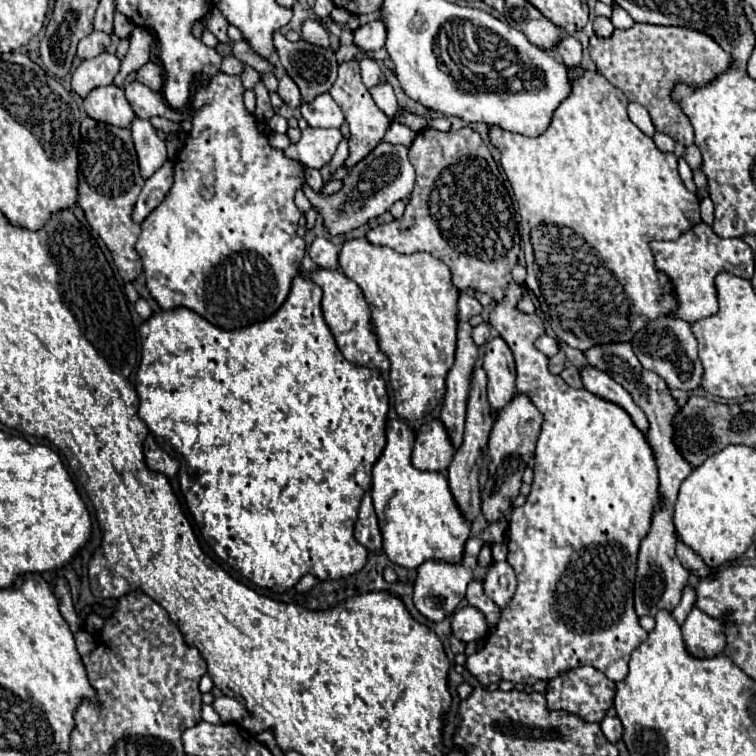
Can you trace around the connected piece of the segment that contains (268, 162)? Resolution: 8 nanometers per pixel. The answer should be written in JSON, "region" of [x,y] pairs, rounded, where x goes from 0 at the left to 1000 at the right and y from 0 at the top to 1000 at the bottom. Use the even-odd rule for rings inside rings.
{"region":[[[288,97],[283,104],[278,104],[278,110],[272,115],[265,115],[259,120],[254,142],[257,144],[262,142],[262,147],[254,155],[254,176],[249,179],[246,192],[230,218],[230,245],[225,250],[225,258],[188,292],[188,308],[180,319],[180,332],[190,348],[193,380],[198,385],[198,390],[206,396],[206,401],[220,411],[233,409],[233,406],[254,409],[257,414],[262,414],[280,430],[299,435],[299,438],[320,435],[320,433],[328,433],[328,430],[336,430],[336,427],[344,427],[344,425],[352,425],[354,419],[360,419],[381,396],[386,369],[397,361],[397,345],[402,340],[402,316],[392,311],[394,290],[399,287],[399,282],[389,271],[389,255],[399,247],[399,218],[376,208],[373,200],[360,197],[354,192],[354,184],[339,173],[339,157],[325,147],[320,131],[323,131],[323,115],[320,115],[320,107],[315,99]]]}

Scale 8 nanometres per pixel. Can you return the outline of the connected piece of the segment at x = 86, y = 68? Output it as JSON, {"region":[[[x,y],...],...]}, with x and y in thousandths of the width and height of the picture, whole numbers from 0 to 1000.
{"region":[[[138,67],[124,78],[114,78],[103,83],[103,89],[95,97],[95,118],[108,131],[114,131],[122,118],[135,112],[148,112],[156,97],[156,89],[159,89],[159,81],[153,78],[151,70],[143,70],[143,67]]]}

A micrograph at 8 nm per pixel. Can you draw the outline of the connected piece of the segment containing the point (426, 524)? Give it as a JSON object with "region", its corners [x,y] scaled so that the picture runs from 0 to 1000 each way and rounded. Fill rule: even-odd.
{"region":[[[529,554],[511,561],[511,591],[492,620],[492,660],[508,710],[513,739],[534,753],[553,753],[561,742],[579,739],[606,747],[622,710],[622,689],[601,663],[593,634],[585,626],[553,623],[545,610],[548,570]]]}

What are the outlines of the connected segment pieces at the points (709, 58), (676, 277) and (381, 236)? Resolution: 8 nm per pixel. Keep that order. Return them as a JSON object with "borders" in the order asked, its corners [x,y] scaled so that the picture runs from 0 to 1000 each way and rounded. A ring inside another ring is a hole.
{"borders":[[[[839,30],[839,36],[828,41],[815,38],[804,52],[780,49],[780,75],[788,83],[788,91],[817,115],[831,134],[841,134],[860,147],[870,173],[907,194],[918,189],[918,173],[899,136],[886,128],[892,115],[897,110],[913,112],[915,118],[934,115],[968,86],[968,73],[939,46],[910,36],[870,36],[857,30]]],[[[923,295],[894,319],[862,319],[860,329],[868,343],[868,356],[881,361],[892,374],[897,393],[897,409],[892,419],[899,419],[910,427],[939,419],[950,414],[947,377],[944,369],[950,361],[974,361],[981,369],[995,369],[997,364],[997,335],[981,316],[955,316],[939,298]]],[[[622,168],[593,176],[558,171],[540,208],[550,224],[550,247],[534,284],[489,303],[484,316],[526,335],[566,332],[595,353],[598,374],[608,385],[627,382],[661,398],[669,374],[677,372],[675,356],[685,345],[688,313],[667,234],[638,181]]]]}

